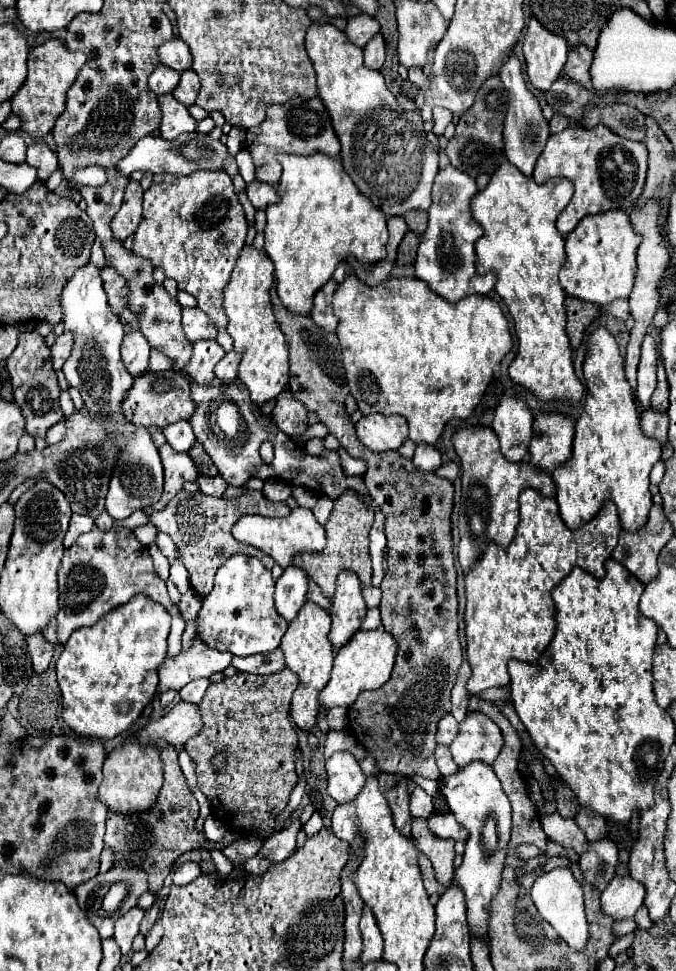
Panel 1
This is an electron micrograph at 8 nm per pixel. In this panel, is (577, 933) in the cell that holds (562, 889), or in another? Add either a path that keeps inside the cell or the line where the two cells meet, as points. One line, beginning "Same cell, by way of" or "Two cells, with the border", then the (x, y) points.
Same cell, by way of (568, 911)

